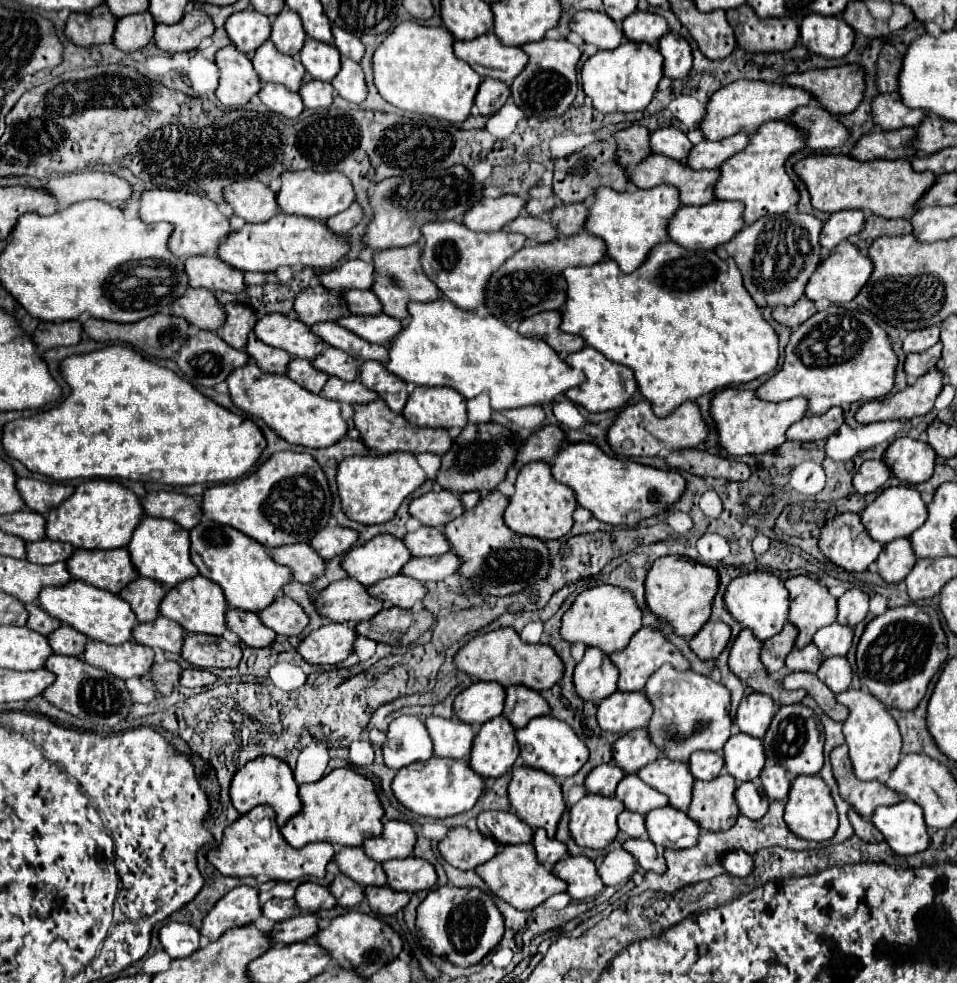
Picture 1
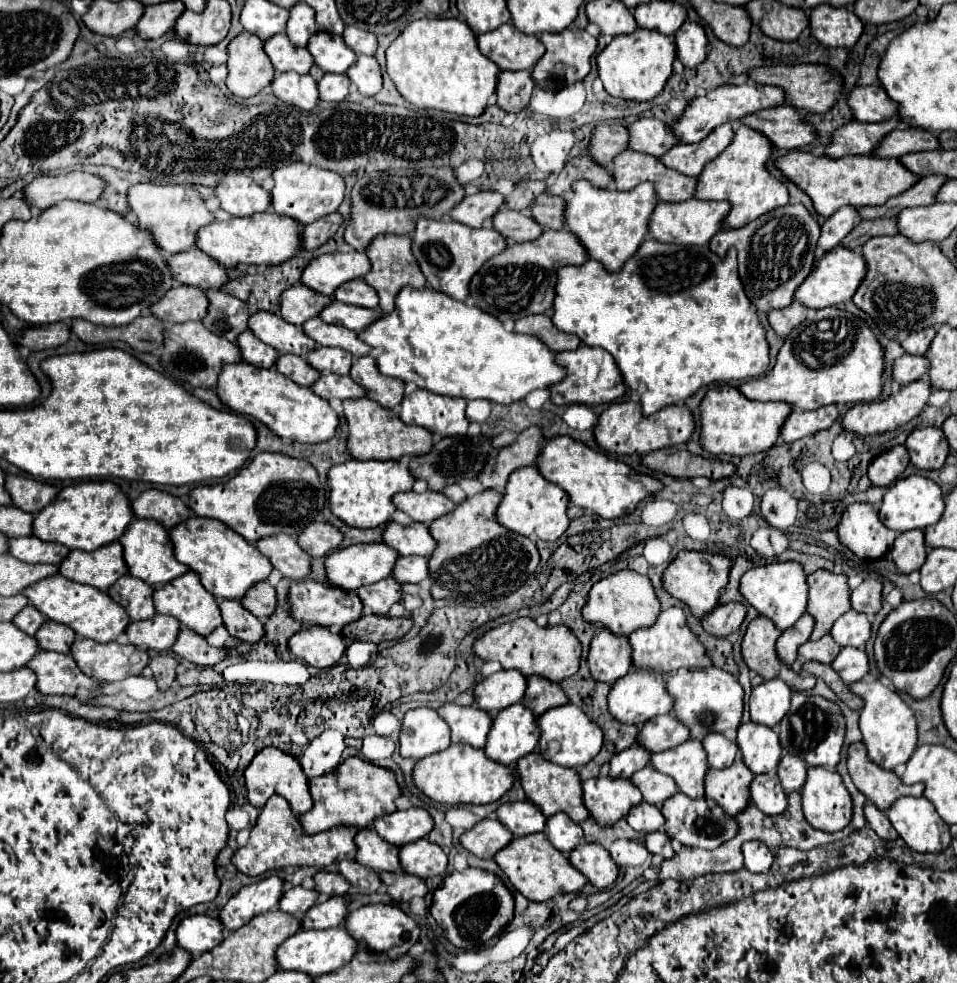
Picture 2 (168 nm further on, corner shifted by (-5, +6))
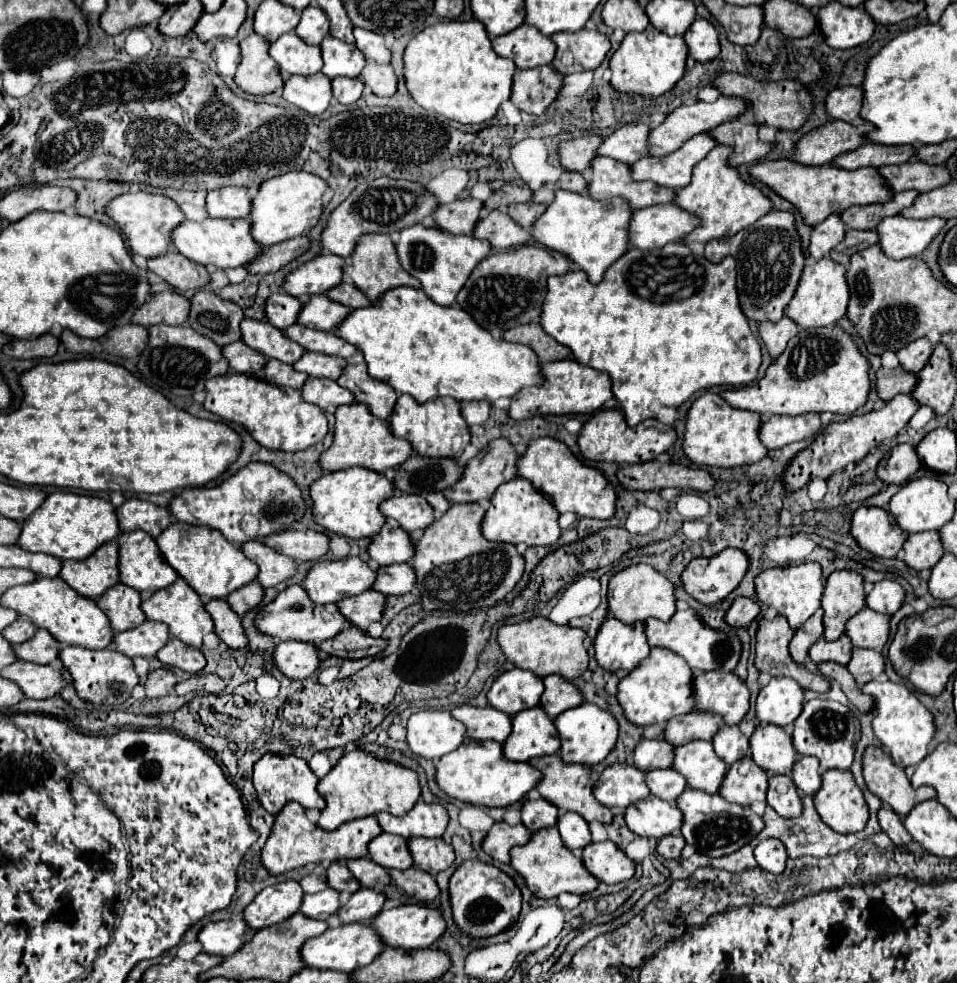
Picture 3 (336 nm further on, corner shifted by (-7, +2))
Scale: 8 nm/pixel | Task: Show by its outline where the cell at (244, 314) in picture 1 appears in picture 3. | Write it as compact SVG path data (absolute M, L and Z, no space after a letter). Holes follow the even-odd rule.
M201 289L191 299L191 313L187 325L201 335L213 339L219 347L225 347L241 339L239 323L243 321L243 311L231 301L219 299L215 293Z

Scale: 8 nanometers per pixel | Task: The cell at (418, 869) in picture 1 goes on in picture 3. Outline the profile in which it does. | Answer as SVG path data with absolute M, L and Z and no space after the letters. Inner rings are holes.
M409 839L409 851L413 857L413 867L423 869L431 875L445 871L453 861L453 849L443 839Z

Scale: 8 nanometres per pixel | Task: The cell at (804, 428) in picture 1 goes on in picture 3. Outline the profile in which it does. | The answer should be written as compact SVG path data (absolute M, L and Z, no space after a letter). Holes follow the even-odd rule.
M795 415L795 417L769 417L763 421L759 437L767 449L781 449L789 443L803 441L821 431L819 415Z

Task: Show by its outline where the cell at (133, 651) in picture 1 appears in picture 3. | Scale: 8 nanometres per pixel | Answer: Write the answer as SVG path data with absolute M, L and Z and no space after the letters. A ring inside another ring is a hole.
M63 647L59 651L59 659L63 661L65 669L71 673L79 697L85 701L107 703L111 707L117 707L131 697L131 689L139 683L133 661L123 653L117 653L113 647L101 651L91 651L83 647Z

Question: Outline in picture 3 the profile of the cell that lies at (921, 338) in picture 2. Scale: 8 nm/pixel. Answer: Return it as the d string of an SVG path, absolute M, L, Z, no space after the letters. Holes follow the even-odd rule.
M921 337L921 339L909 343L907 347L903 347L897 353L897 357L899 357L899 363L903 369L907 369L911 373L919 373L925 367L925 363L929 361L931 353L933 353L933 343L927 337Z

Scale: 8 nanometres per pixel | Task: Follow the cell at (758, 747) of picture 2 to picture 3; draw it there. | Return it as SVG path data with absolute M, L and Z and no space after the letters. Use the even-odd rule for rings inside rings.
M759 725L749 739L749 749L753 761L767 775L791 775L795 749L791 735L783 727Z

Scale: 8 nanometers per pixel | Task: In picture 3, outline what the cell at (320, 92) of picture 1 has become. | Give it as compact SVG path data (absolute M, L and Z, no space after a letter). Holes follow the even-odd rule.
M339 77L339 79L333 79L331 85L333 85L333 97L339 103L343 103L343 105L355 103L361 97L363 87L365 87L361 77L357 77L357 79L343 79L343 77Z

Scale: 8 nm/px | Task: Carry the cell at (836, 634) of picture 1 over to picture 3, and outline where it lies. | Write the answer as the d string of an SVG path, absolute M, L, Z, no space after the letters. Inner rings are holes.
M863 607L857 615L847 621L845 635L851 639L853 647L865 647L881 651L889 637L889 617L869 607Z

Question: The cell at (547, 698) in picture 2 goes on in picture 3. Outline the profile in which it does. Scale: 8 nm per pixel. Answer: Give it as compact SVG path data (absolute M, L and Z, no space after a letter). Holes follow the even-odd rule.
M547 675L543 679L543 685L545 691L541 695L539 707L547 713L549 719L555 719L561 711L579 707L583 703L583 697L577 687L559 675Z

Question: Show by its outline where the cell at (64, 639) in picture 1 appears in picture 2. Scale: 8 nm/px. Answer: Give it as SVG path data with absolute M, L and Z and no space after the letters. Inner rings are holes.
M45 621L37 635L37 645L43 651L55 651L55 653L69 653L69 647L75 641L75 633L69 631L69 627L61 627L53 621Z

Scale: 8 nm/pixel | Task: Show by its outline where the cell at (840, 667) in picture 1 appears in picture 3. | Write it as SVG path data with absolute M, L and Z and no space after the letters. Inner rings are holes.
M853 649L851 661L847 663L847 669L855 677L857 685L865 685L875 677L879 677L883 673L883 667L885 667L885 661L881 653L873 649Z

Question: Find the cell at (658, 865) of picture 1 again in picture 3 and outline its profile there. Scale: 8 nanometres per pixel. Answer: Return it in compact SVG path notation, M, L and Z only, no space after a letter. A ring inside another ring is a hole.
M667 835L667 837L659 839L657 853L665 859L679 859L683 845L685 845L685 839L681 835Z

